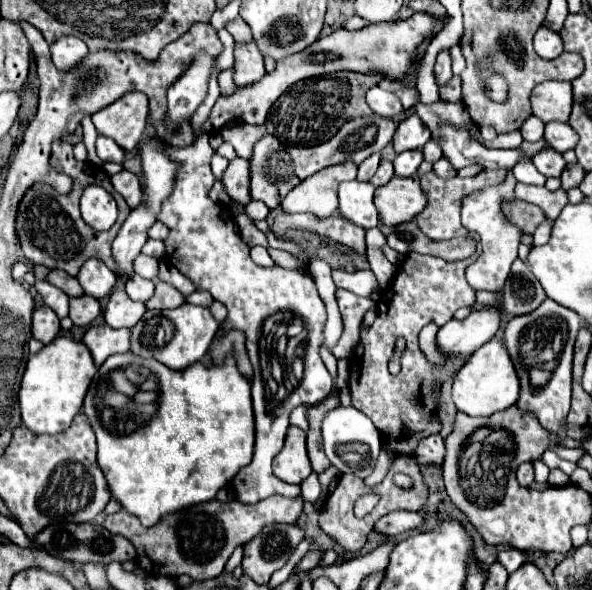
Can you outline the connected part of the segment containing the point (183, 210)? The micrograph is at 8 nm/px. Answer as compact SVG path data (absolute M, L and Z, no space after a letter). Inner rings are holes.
M198 134L196 142L188 148L164 148L164 154L180 164L176 172L176 182L172 194L162 202L158 212L158 220L168 226L170 234L166 244L164 260L170 266L178 268L184 276L188 276L200 290L208 290L214 300L222 302L228 308L228 318L224 320L224 328L238 328L246 334L246 348L254 368L252 376L252 402L256 416L256 446L254 460L244 466L232 486L236 490L236 498L244 504L256 504L272 494L282 494L290 498L298 498L300 485L284 484L276 480L272 474L272 460L284 446L284 436L288 430L288 416L296 406L312 406L328 398L332 392L332 376L326 370L318 350L324 344L324 324L326 324L326 306L318 296L316 284L310 274L302 270L286 270L280 266L264 268L252 262L250 248L240 238L230 208L220 206L208 198L212 184L216 182L210 170L210 158L214 150L208 144L208 134ZM292 310L298 314L308 328L308 346L306 346L306 368L304 378L298 386L284 386L272 374L272 354L270 354L270 336L264 336L264 322L276 312Z

